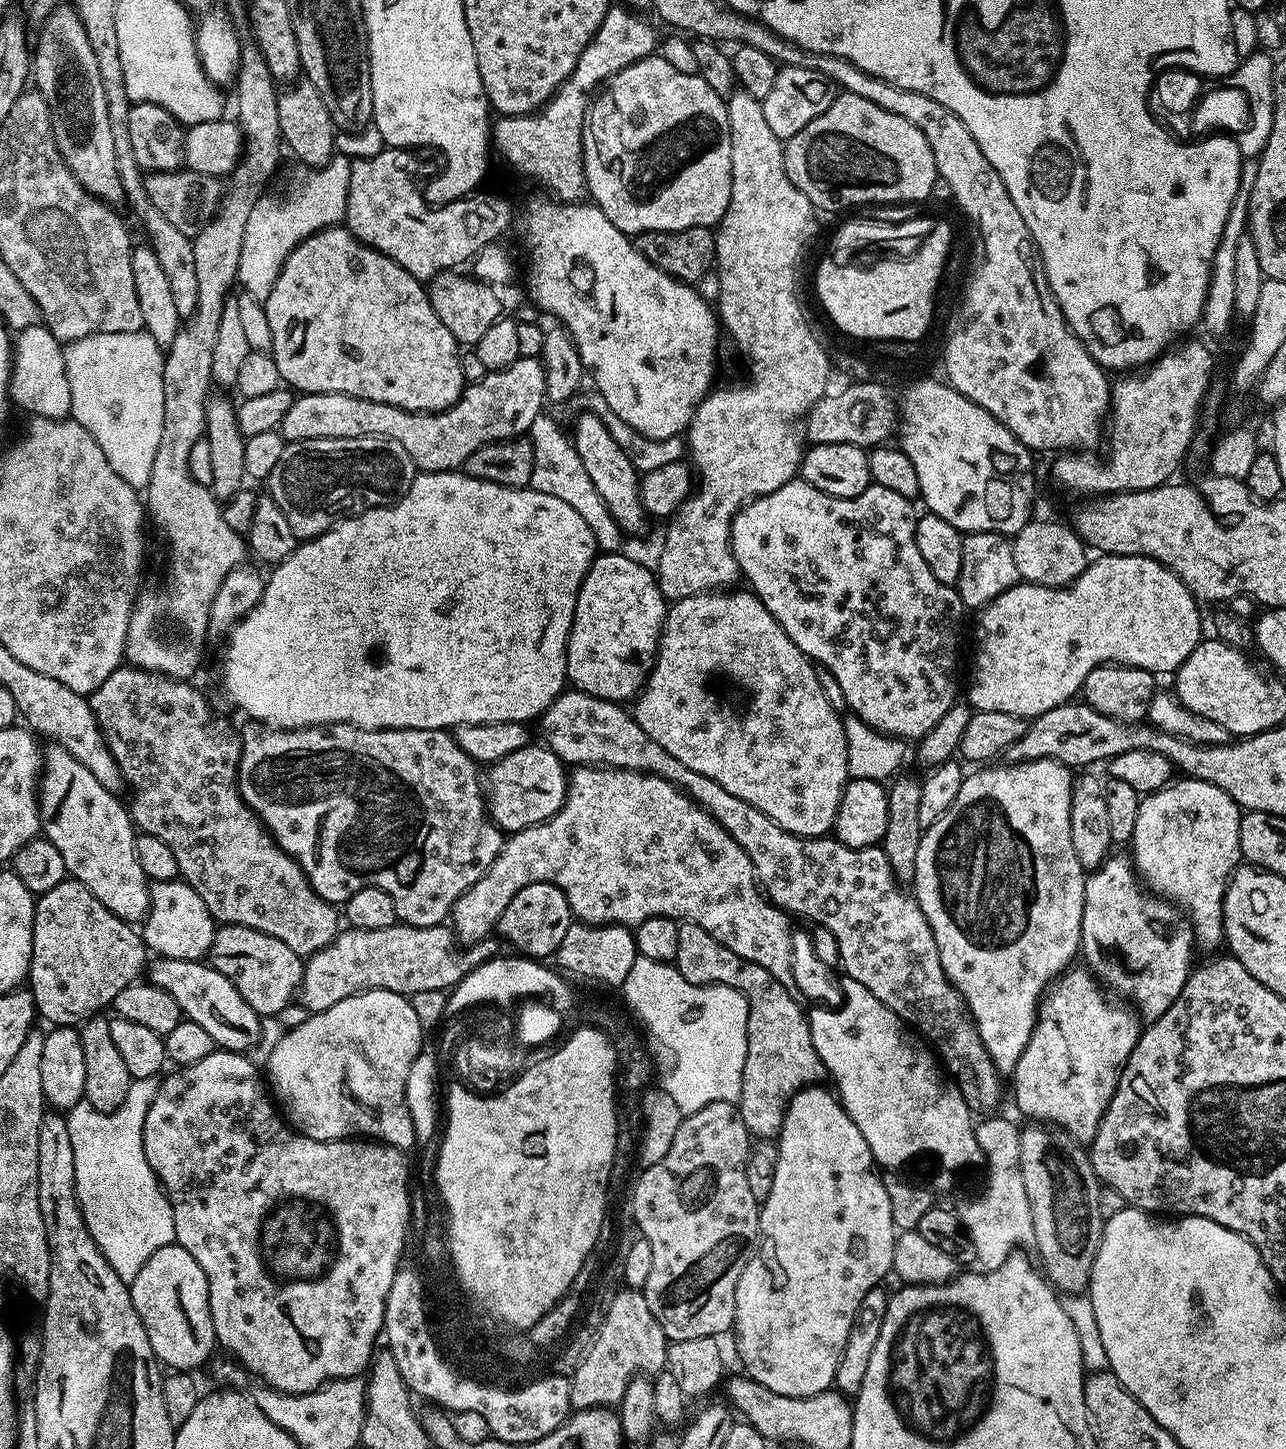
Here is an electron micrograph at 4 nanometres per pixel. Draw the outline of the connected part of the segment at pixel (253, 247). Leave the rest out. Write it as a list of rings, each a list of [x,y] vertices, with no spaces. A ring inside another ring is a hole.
[[[337,154],[332,157],[327,168],[319,170],[301,171],[301,176],[296,177],[285,190],[284,196],[276,197],[264,194],[254,206],[252,220],[246,222],[246,238],[242,242],[242,258],[238,266],[238,284],[247,295],[258,301],[263,301],[270,294],[286,258],[306,238],[310,238],[315,232],[321,232],[324,228],[339,225],[346,214],[346,202],[350,190],[350,170],[352,165],[349,157]]]

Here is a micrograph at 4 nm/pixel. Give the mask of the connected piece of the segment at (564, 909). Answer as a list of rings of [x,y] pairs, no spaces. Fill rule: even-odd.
[[[534,882],[514,894],[510,906],[502,910],[502,918],[497,922],[495,931],[505,945],[513,944],[516,947],[513,949],[523,957],[552,958],[558,946],[562,946],[562,938],[572,923],[574,917],[566,894],[550,882]]]

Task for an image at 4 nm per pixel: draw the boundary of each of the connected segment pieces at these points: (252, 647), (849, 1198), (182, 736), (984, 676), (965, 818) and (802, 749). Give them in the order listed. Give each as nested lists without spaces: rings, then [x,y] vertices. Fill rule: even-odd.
[[[462,470],[450,472],[420,472],[412,485],[401,494],[400,499],[384,504],[380,508],[371,508],[359,512],[356,516],[345,516],[338,524],[333,524],[328,531],[312,540],[303,541],[290,558],[271,569],[272,577],[267,577],[264,593],[258,604],[249,610],[247,616],[236,621],[227,633],[228,645],[224,648],[224,692],[245,712],[249,721],[263,724],[265,728],[311,728],[326,724],[353,724],[359,728],[417,728],[430,730],[442,728],[454,730],[460,724],[485,724],[486,722],[532,722],[540,717],[551,704],[565,691],[568,680],[568,635],[572,629],[574,606],[578,598],[578,590],[592,568],[592,561],[598,555],[598,547],[590,526],[586,524],[582,515],[574,507],[551,494],[542,494],[531,486],[527,488],[508,488],[505,484],[496,484],[493,480],[479,480],[470,478]]]
[[[809,1086],[792,1095],[784,1115],[784,1125],[778,1133],[778,1170],[774,1170],[770,1194],[760,1205],[762,1239],[746,1270],[742,1270],[742,1278],[738,1278],[734,1333],[736,1332],[736,1352],[740,1355],[741,1366],[745,1368],[741,1369],[749,1380],[766,1386],[766,1390],[774,1390],[774,1394],[816,1396],[819,1392],[829,1391],[835,1385],[838,1362],[842,1358],[842,1350],[846,1350],[846,1338],[850,1338],[852,1333],[858,1306],[862,1306],[862,1298],[866,1298],[866,1294],[870,1294],[870,1290],[881,1283],[880,1279],[892,1272],[894,1262],[894,1242],[898,1229],[890,1214],[890,1197],[886,1194],[886,1186],[882,1186],[880,1181],[881,1173],[874,1167],[872,1151],[870,1146],[866,1146],[866,1138],[862,1138],[862,1130],[854,1126],[839,1099],[829,1089],[828,1092],[824,1086]]]
[[[121,666],[94,690],[91,696],[87,697],[87,702],[94,710],[94,718],[98,726],[104,729],[104,740],[108,744],[110,754],[114,754],[114,762],[118,762],[120,773],[124,775],[124,783],[127,791],[132,791],[132,804],[130,803],[130,815],[133,825],[143,835],[153,836],[166,846],[170,846],[174,853],[174,859],[178,861],[178,870],[182,879],[189,884],[206,902],[206,910],[210,910],[212,919],[217,925],[237,924],[238,926],[250,926],[250,930],[258,930],[262,934],[270,934],[270,938],[278,938],[278,942],[286,942],[294,954],[301,958],[313,956],[318,950],[325,948],[328,943],[336,937],[336,933],[341,931],[342,920],[337,909],[315,892],[310,886],[304,871],[300,868],[293,856],[287,856],[276,841],[273,840],[264,824],[253,812],[244,804],[244,799],[240,797],[240,787],[236,784],[236,775],[240,769],[240,745],[242,743],[241,733],[236,732],[236,728],[224,716],[215,716],[212,708],[208,705],[208,700],[192,685],[192,682],[174,680],[170,676],[161,676],[159,672],[146,672],[143,668],[133,668],[131,666]]]
[[[1097,555],[1089,563],[1088,569],[1076,580],[1074,591],[1076,591],[1076,600],[1008,600],[1012,598],[1001,598],[992,600],[979,609],[980,621],[976,624],[976,669],[972,672],[972,681],[969,684],[967,681],[966,684],[966,696],[968,692],[966,700],[975,711],[998,710],[998,714],[1035,718],[1046,714],[1046,710],[1054,710],[1054,706],[1069,703],[1075,697],[1072,695],[1075,692],[1077,695],[1083,689],[1086,674],[1090,674],[1090,670],[1094,670],[1098,666],[1125,664],[1131,668],[1141,668],[1153,674],[1161,674],[1160,672],[1172,674],[1182,666],[1182,662],[1186,662],[1186,658],[1190,658],[1190,654],[1194,654],[1194,650],[1201,642],[1201,605],[1188,587],[1166,565],[1160,564],[1157,560],[1151,560],[1148,556]]]
[[[1031,760],[1021,764],[1005,763],[1004,768],[992,767],[996,766],[984,766],[976,770],[973,776],[972,773],[965,775],[962,790],[958,790],[958,798],[954,798],[950,810],[946,810],[946,814],[942,814],[938,822],[923,829],[916,859],[914,895],[920,903],[922,914],[926,914],[926,922],[930,922],[934,942],[938,942],[942,970],[946,970],[946,978],[950,978],[950,982],[959,990],[960,996],[964,999],[968,1015],[976,1022],[976,1029],[982,1038],[982,1046],[986,1046],[990,1058],[1001,1074],[1011,1074],[1018,1066],[1018,1058],[1022,1058],[1022,1050],[1026,1050],[1026,1042],[1030,1042],[1032,1037],[1041,996],[1048,991],[1057,976],[1068,971],[1075,961],[1072,959],[1075,956],[1077,958],[1080,952],[1086,870],[1078,862],[1078,854],[1074,854],[1074,842],[1070,842],[1073,769],[1067,764],[1060,764],[1057,760]]]
[[[717,590],[714,592],[699,592],[697,596],[687,596],[681,600],[675,601],[669,607],[668,613],[664,615],[664,629],[660,631],[660,646],[656,650],[656,661],[652,664],[652,673],[648,676],[643,689],[635,701],[634,715],[636,721],[666,750],[666,754],[674,754],[678,762],[690,766],[690,770],[698,770],[698,774],[706,774],[722,790],[734,794],[734,798],[742,798],[742,802],[750,802],[762,814],[766,814],[782,830],[790,834],[799,836],[828,836],[836,827],[836,815],[838,806],[842,802],[844,786],[848,783],[848,743],[844,733],[844,721],[841,713],[830,702],[826,702],[826,694],[822,694],[822,686],[818,686],[818,674],[816,673],[817,665],[809,660],[806,653],[798,650],[782,630],[782,626],[766,610],[763,602],[756,597],[755,592],[743,590],[744,592],[732,592],[736,590]]]

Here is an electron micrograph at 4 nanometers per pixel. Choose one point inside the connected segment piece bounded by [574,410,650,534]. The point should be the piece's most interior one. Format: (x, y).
(616, 479)

